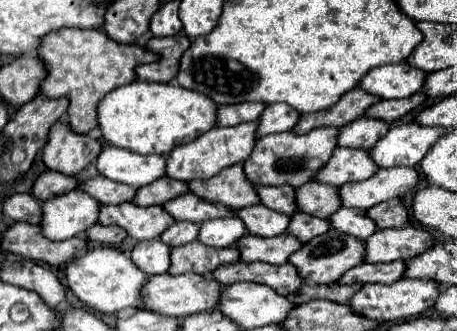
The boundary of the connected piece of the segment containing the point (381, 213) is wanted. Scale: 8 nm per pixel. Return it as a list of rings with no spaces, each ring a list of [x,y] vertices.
[[[378,203],[376,207],[370,207],[366,213],[376,223],[378,229],[402,227],[408,219],[408,211],[400,203]]]

